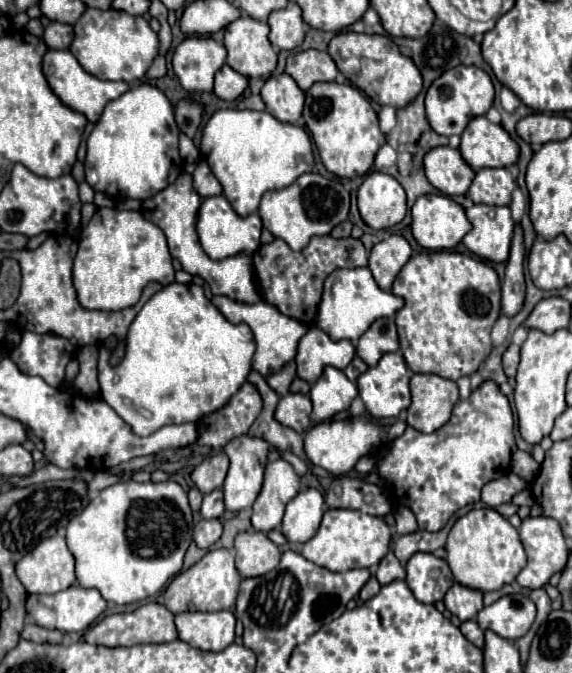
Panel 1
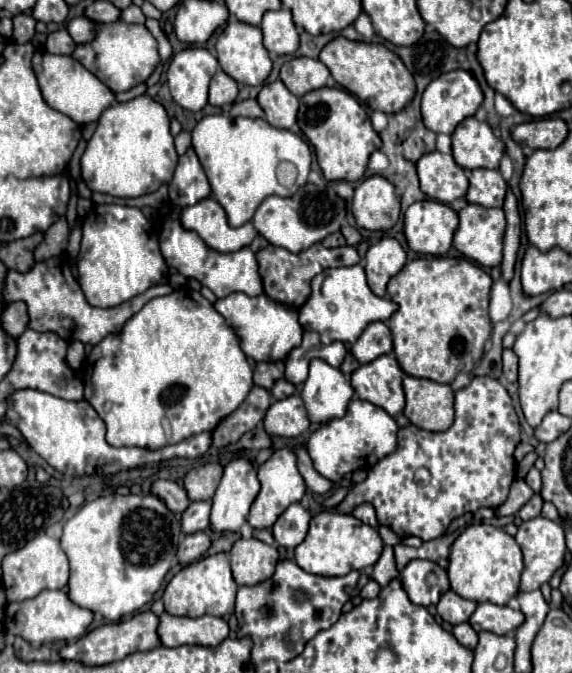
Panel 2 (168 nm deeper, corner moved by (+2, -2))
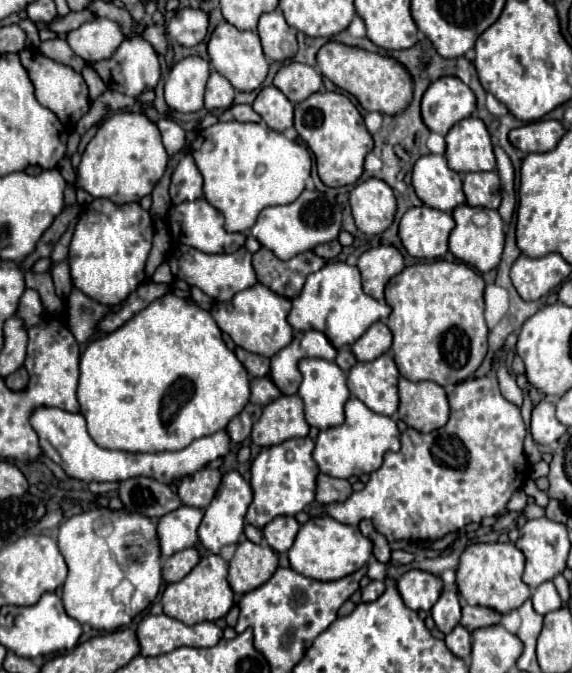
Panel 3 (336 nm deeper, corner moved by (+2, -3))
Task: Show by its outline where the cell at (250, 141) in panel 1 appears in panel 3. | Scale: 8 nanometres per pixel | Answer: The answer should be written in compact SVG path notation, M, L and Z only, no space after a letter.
M217 122L197 132L189 154L203 174L203 196L213 208L223 212L227 232L251 230L263 208L291 204L305 190L305 180L311 172L309 150L263 122Z

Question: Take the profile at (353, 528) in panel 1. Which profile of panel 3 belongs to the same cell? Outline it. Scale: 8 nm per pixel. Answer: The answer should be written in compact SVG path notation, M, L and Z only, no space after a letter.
M321 516L321 518L307 520L299 528L293 546L289 548L289 562L295 572L319 582L329 582L329 580L339 580L343 576L349 576L357 572L361 566L365 566L373 554L371 548L373 548L371 540L365 538L357 528L339 524L331 516Z

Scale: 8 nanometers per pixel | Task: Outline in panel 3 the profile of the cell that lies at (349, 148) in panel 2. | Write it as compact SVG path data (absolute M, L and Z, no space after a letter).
M315 92L295 106L295 130L317 160L317 172L325 186L355 184L363 174L363 160L373 150L373 138L353 102L337 92Z

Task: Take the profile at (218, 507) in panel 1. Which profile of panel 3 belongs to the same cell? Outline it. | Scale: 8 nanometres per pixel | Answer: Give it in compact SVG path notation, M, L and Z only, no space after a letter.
M181 506L157 520L157 538L161 556L167 558L197 544L197 528L203 520L203 510Z

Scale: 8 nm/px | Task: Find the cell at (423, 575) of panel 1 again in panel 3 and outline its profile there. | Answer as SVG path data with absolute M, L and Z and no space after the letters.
M409 570L409 572L405 572L399 578L397 590L399 590L403 602L411 610L425 610L425 612L429 612L431 606L441 596L443 582L441 582L441 578L437 578L437 576L429 574L429 572Z

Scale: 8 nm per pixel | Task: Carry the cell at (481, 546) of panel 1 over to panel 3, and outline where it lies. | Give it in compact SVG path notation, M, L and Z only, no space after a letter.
M507 542L507 544L473 544L461 554L461 562L457 566L459 594L467 604L491 608L499 614L517 610L531 596L531 588L521 580L523 566L525 566L525 556L511 542Z

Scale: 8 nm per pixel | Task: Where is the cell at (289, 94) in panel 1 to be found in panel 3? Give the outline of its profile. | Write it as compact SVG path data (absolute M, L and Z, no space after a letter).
M275 86L263 88L257 94L257 98L253 102L253 110L263 118L263 122L269 128L273 128L277 132L283 132L289 126L293 126L293 104Z

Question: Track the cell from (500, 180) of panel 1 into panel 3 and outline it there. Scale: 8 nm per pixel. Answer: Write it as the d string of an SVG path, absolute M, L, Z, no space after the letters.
M495 170L491 172L469 172L463 176L463 192L469 206L477 208L499 208L501 186Z

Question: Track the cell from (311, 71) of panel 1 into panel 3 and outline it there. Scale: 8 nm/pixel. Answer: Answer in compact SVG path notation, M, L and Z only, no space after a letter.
M291 62L275 74L273 84L287 96L291 104L299 104L313 92L319 92L319 88L323 86L323 80L313 66Z

